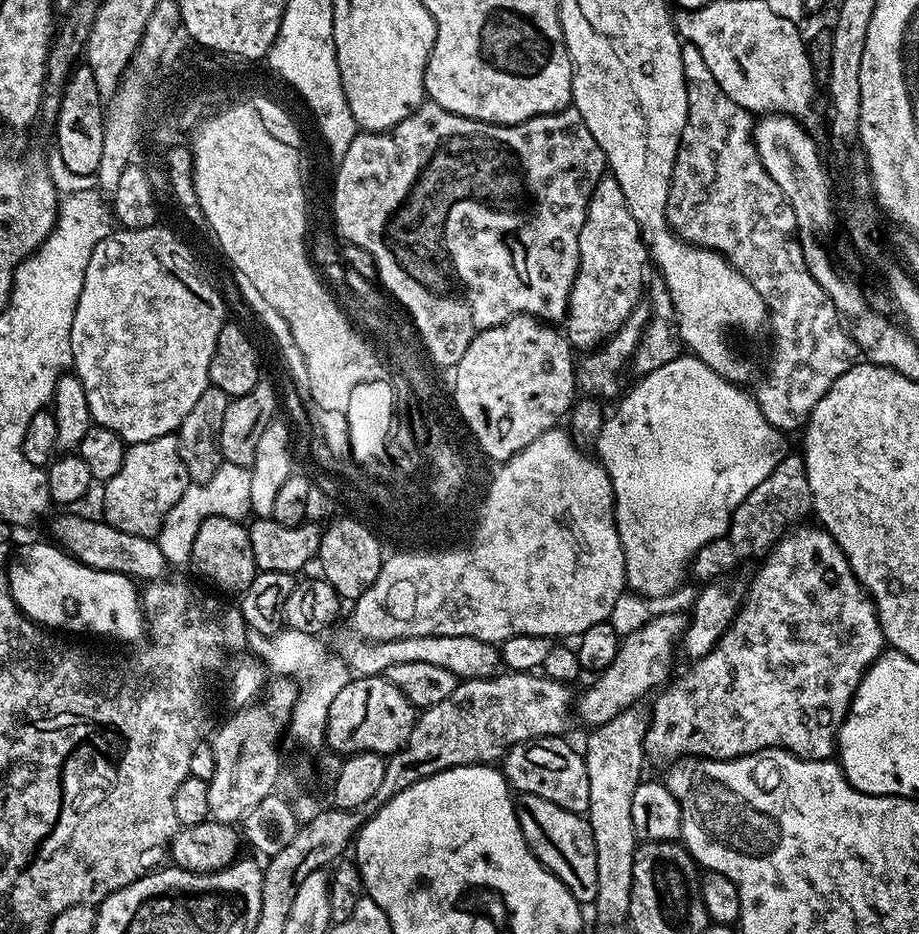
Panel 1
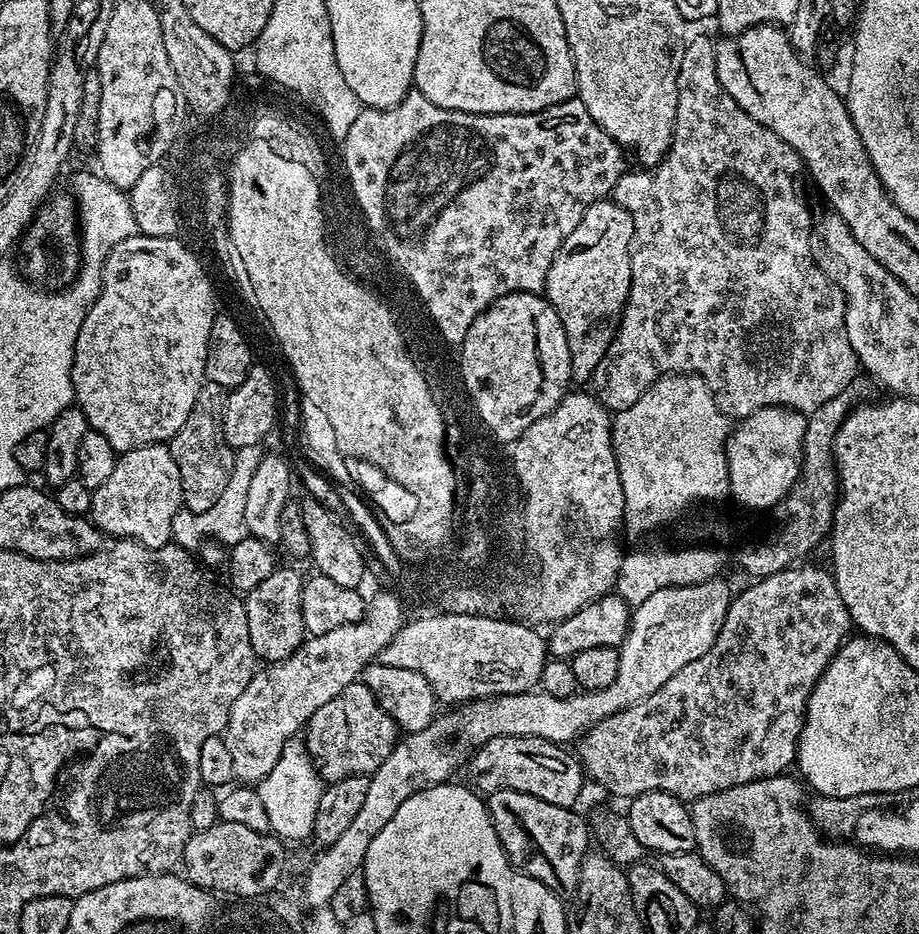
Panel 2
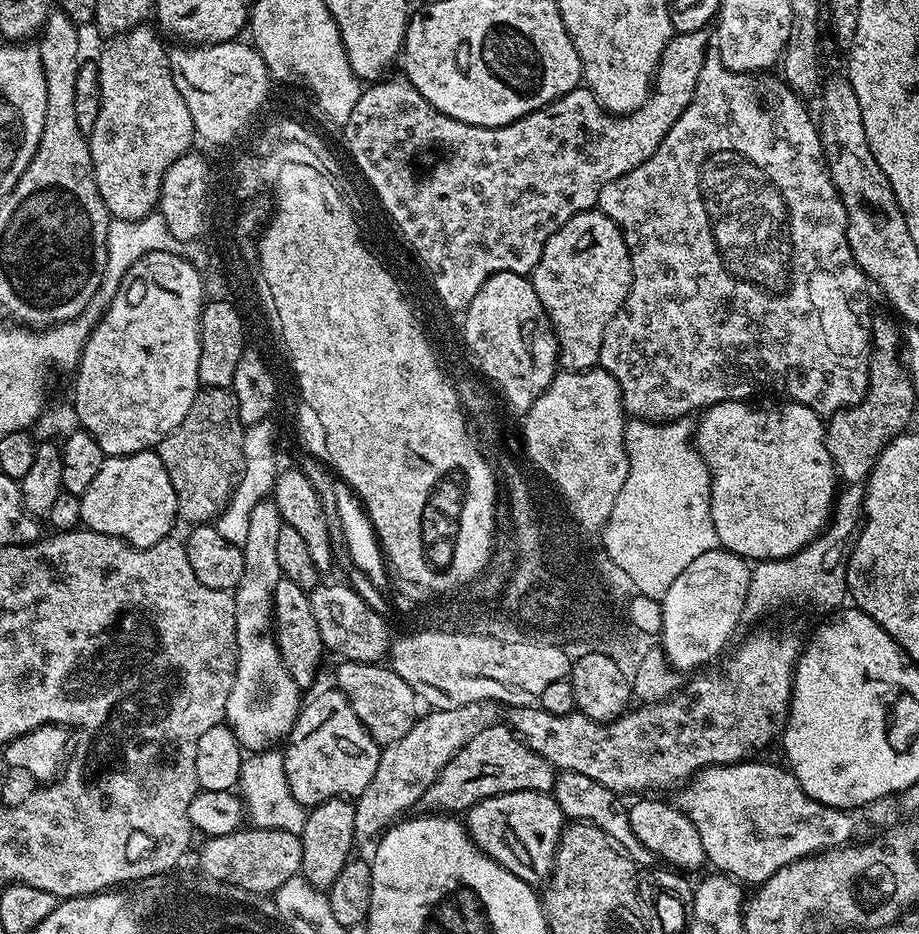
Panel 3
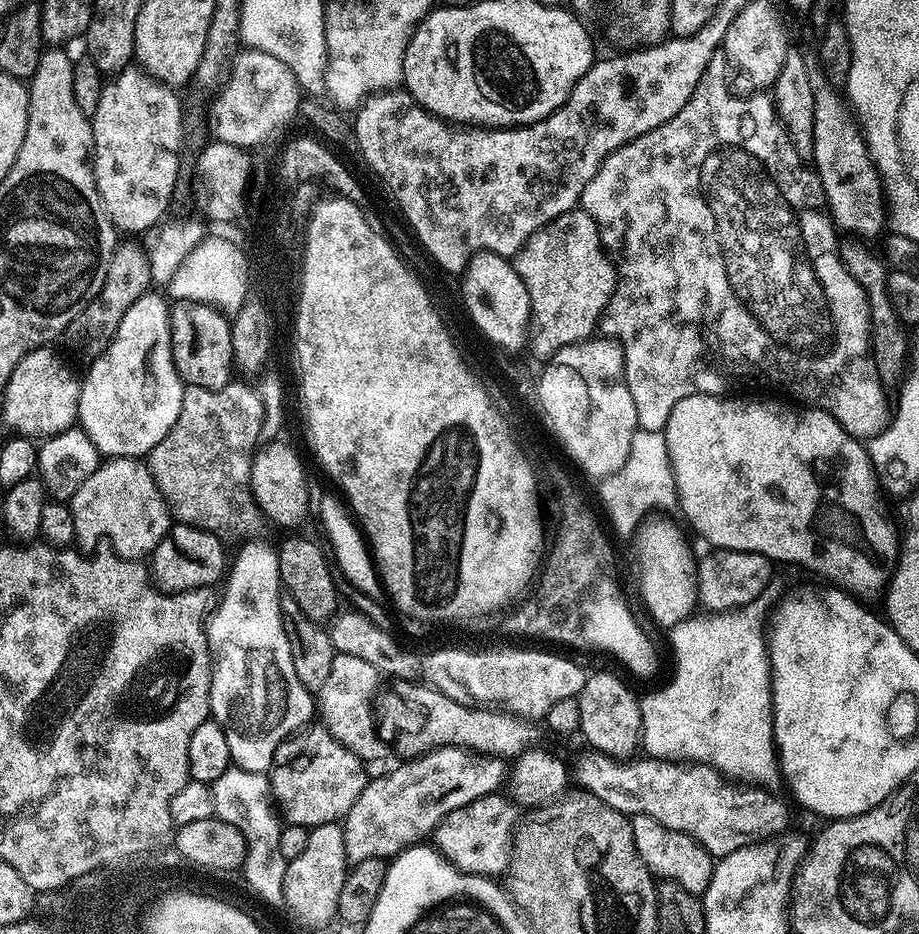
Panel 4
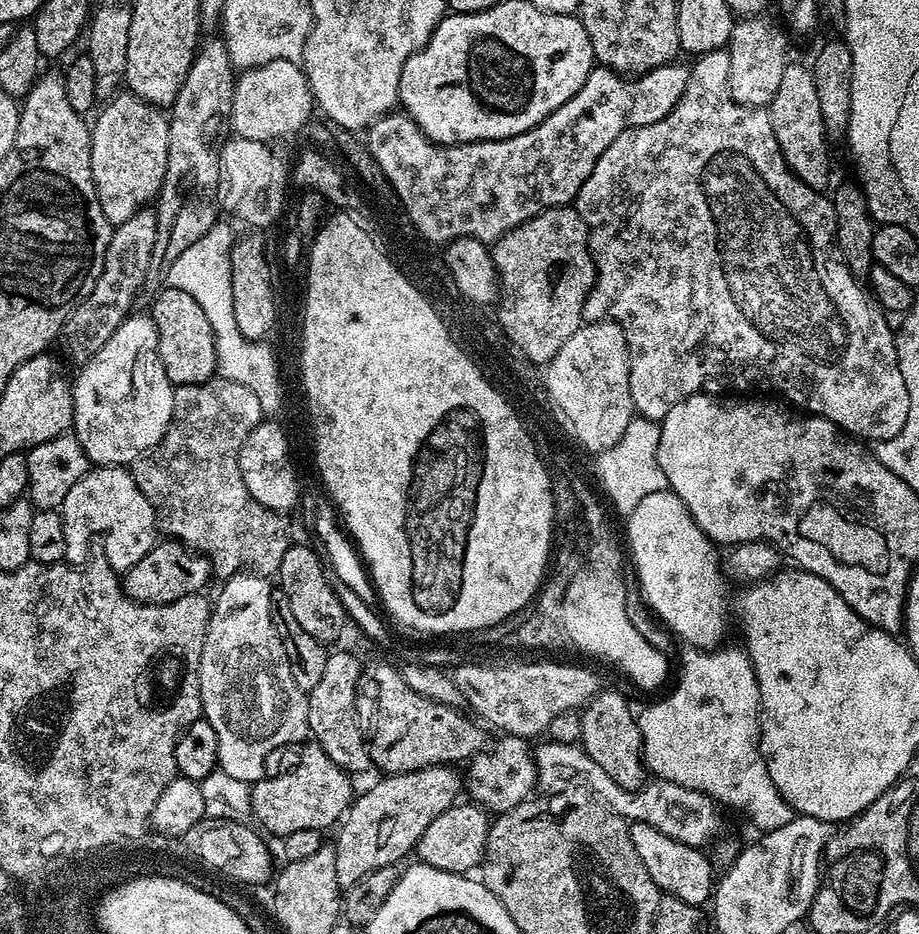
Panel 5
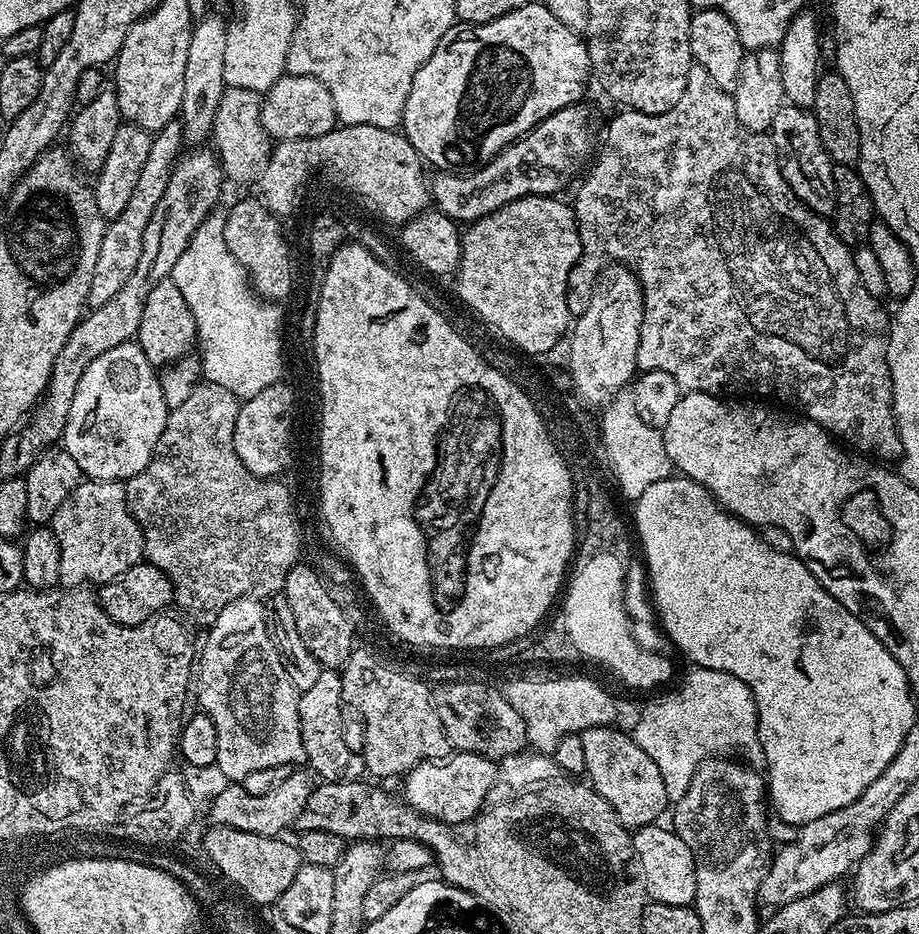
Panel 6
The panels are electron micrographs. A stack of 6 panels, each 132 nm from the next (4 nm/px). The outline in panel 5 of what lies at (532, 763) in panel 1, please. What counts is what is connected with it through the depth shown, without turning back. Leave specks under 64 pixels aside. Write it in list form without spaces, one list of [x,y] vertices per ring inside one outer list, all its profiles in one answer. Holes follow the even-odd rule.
[[[437,766],[413,772],[388,774],[380,778],[384,780],[378,781],[373,788],[366,789],[361,796],[359,793],[353,799],[346,813],[346,819],[339,825],[340,833],[337,834],[336,841],[334,841],[336,849],[334,866],[338,870],[338,886],[342,890],[353,888],[362,878],[366,878],[366,874],[374,870],[400,862],[407,852],[409,855],[415,849],[418,838],[422,838],[422,830],[426,830],[426,826],[430,826],[430,822],[434,822],[438,814],[442,814],[461,799],[462,776],[461,773],[459,776],[456,771],[457,769],[452,766]]]

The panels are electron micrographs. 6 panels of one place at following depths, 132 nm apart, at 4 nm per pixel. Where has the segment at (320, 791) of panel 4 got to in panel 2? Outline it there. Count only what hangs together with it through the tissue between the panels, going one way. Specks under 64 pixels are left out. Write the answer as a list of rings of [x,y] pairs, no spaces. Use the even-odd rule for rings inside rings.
[[[362,682],[346,686],[338,698],[330,698],[322,710],[309,718],[306,725],[309,758],[324,782],[341,780],[347,776],[368,776],[376,772],[394,750],[398,742],[395,722],[382,710],[374,694]]]

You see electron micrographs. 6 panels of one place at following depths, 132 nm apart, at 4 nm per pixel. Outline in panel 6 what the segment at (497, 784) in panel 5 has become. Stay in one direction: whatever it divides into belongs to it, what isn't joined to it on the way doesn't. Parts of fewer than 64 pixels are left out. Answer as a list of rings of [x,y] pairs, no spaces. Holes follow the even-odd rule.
[[[453,751],[444,760],[423,760],[403,777],[403,799],[423,816],[432,816],[443,824],[461,826],[485,807],[490,786],[496,781],[496,764],[477,753]]]

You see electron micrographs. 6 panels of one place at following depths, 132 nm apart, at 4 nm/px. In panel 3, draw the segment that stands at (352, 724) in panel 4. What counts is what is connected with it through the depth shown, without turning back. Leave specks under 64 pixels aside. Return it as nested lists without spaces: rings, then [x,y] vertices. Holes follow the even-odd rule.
[[[344,660],[337,664],[335,687],[348,699],[350,706],[354,706],[354,714],[358,714],[362,726],[366,726],[376,743],[383,746],[406,738],[406,733],[418,719],[416,692],[410,690],[410,686],[406,686],[406,682],[402,682],[402,678],[398,678],[398,674],[394,674],[394,670],[383,663]]]

